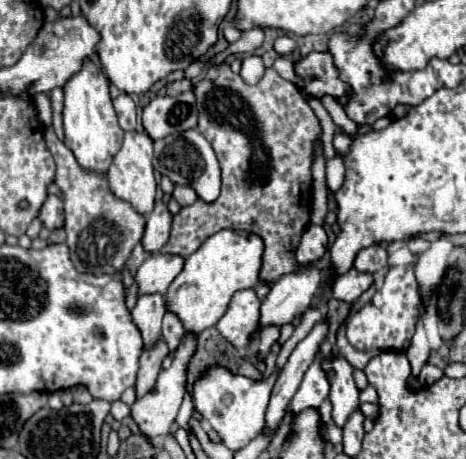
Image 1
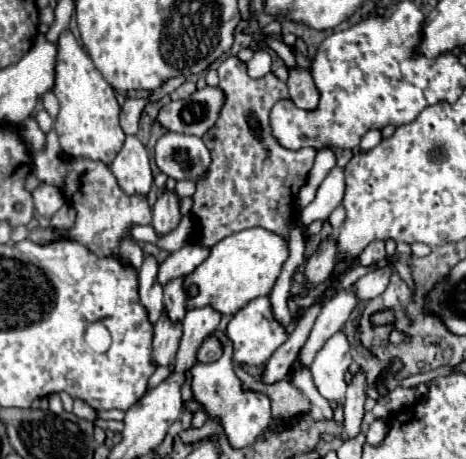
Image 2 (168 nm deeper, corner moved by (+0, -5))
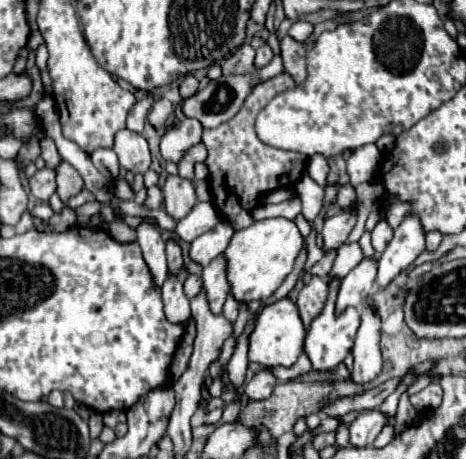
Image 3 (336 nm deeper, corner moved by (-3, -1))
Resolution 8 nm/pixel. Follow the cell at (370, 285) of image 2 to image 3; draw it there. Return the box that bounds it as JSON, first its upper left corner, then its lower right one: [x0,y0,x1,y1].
[376,216,424,288]

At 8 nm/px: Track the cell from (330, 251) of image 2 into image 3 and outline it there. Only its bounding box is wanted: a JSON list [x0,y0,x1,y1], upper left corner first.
[322,210,356,252]

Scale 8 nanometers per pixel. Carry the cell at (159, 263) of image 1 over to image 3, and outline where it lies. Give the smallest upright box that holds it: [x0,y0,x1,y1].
[190,220,234,266]

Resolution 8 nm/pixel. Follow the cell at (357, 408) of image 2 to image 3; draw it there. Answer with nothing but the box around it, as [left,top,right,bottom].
[350,302,382,384]

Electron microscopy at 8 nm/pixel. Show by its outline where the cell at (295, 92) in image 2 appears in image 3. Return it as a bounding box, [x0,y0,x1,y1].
[280,36,306,86]

